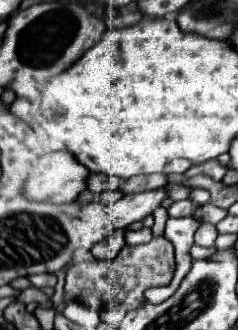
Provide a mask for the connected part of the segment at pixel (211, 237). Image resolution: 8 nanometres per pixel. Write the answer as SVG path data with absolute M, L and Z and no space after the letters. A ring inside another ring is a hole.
M202 222L200 224L200 230L196 232L196 244L198 246L204 246L204 248L210 248L210 246L214 246L216 236L218 236L216 226L214 224L208 224L208 222Z

